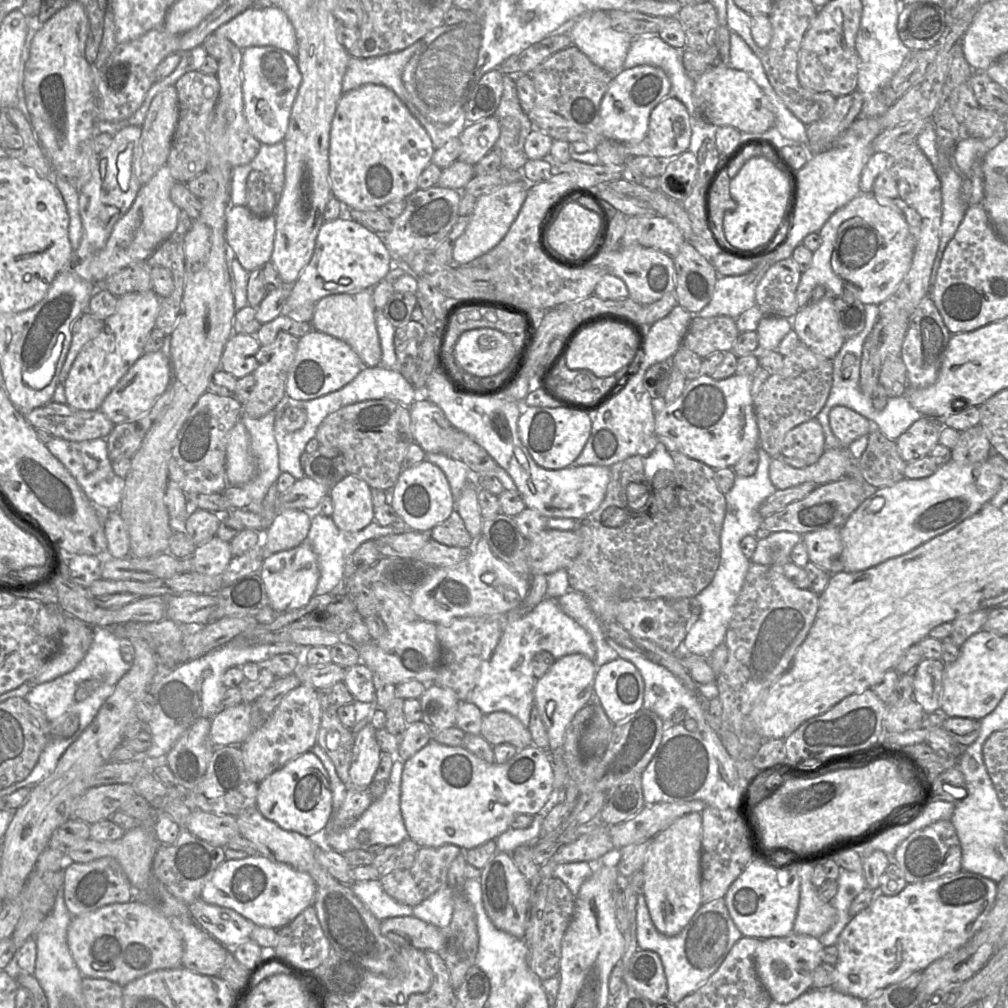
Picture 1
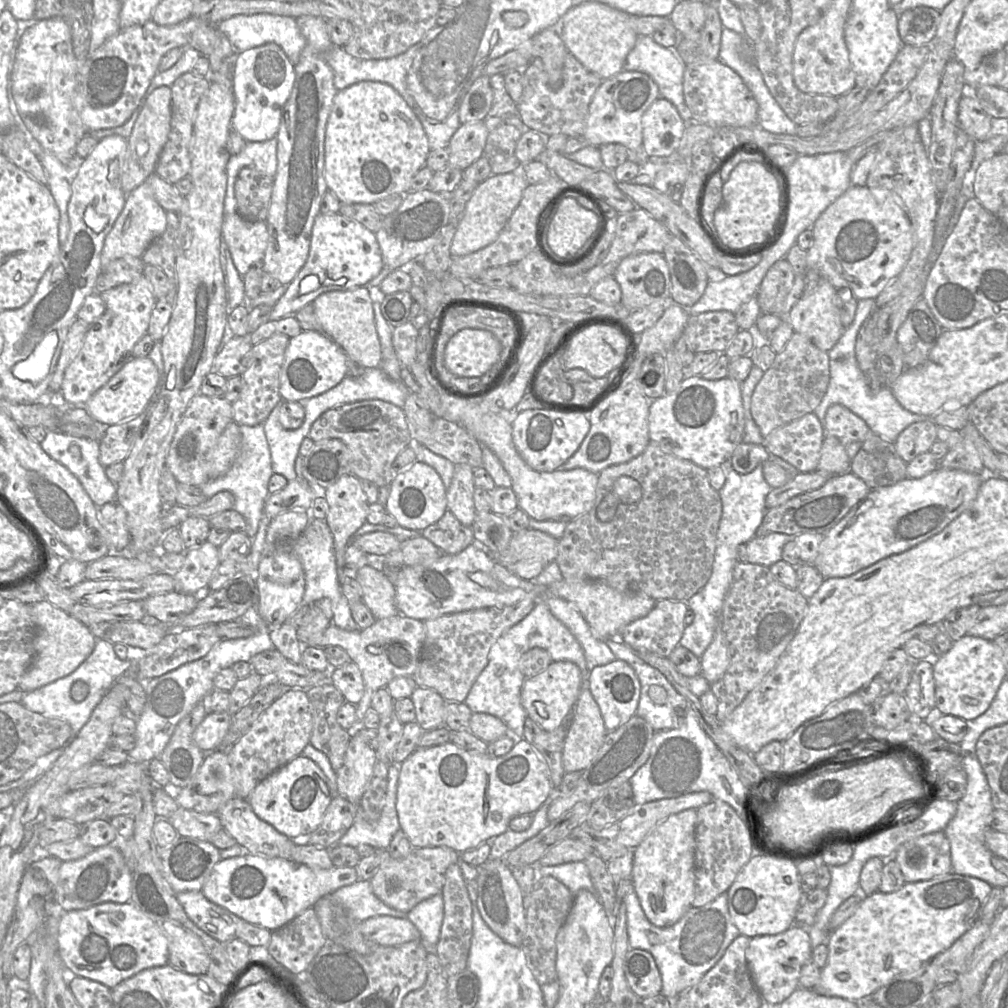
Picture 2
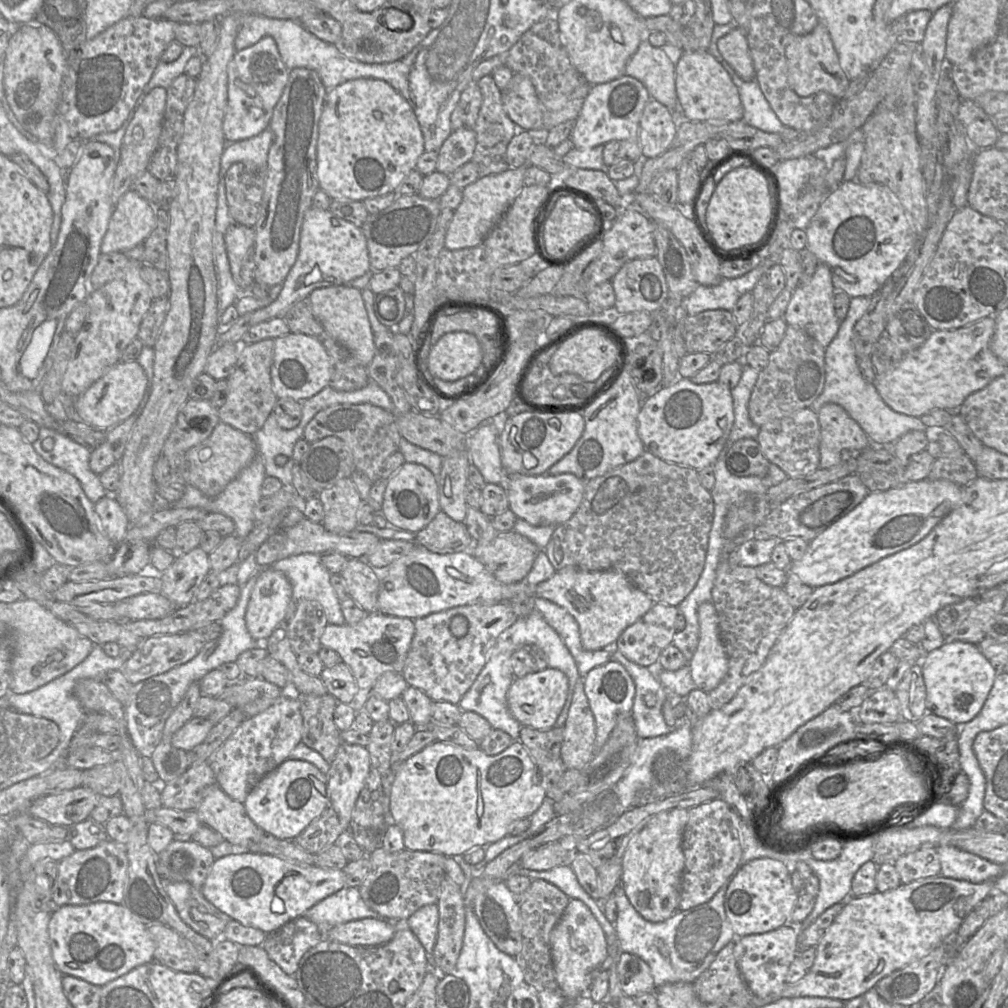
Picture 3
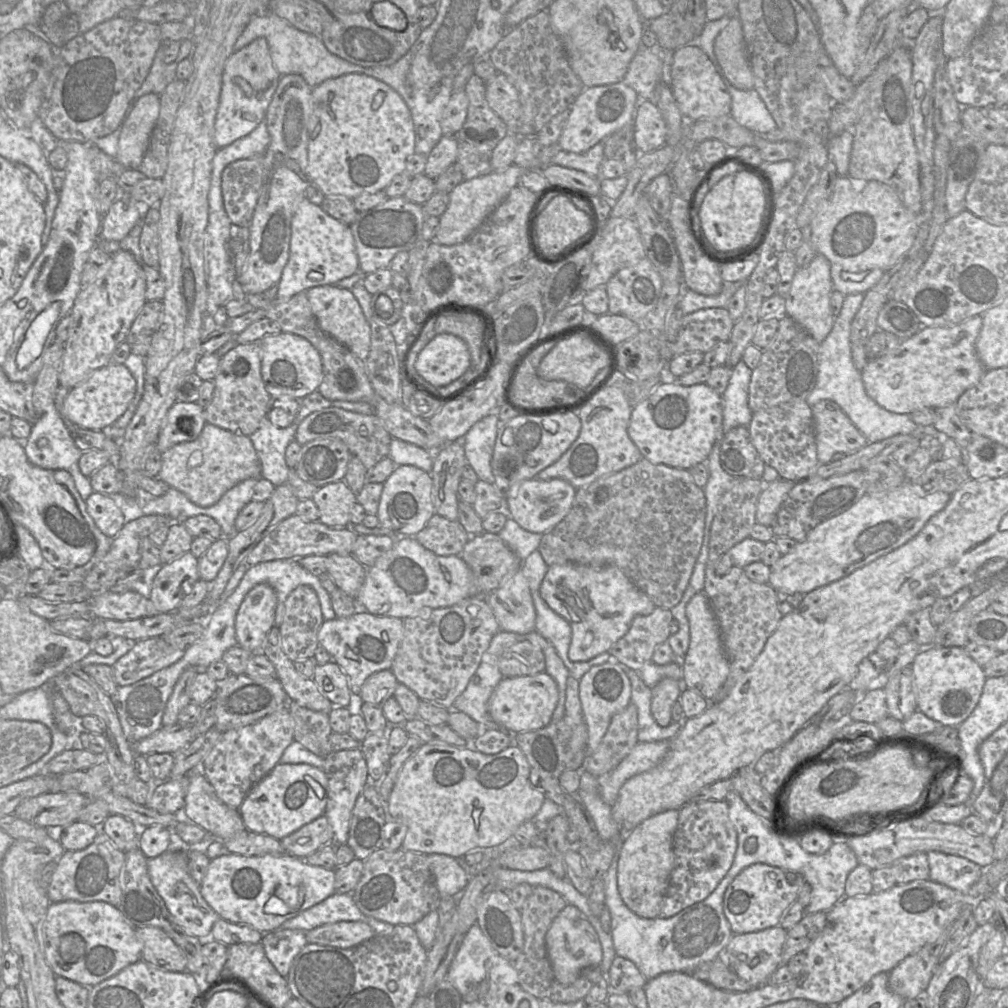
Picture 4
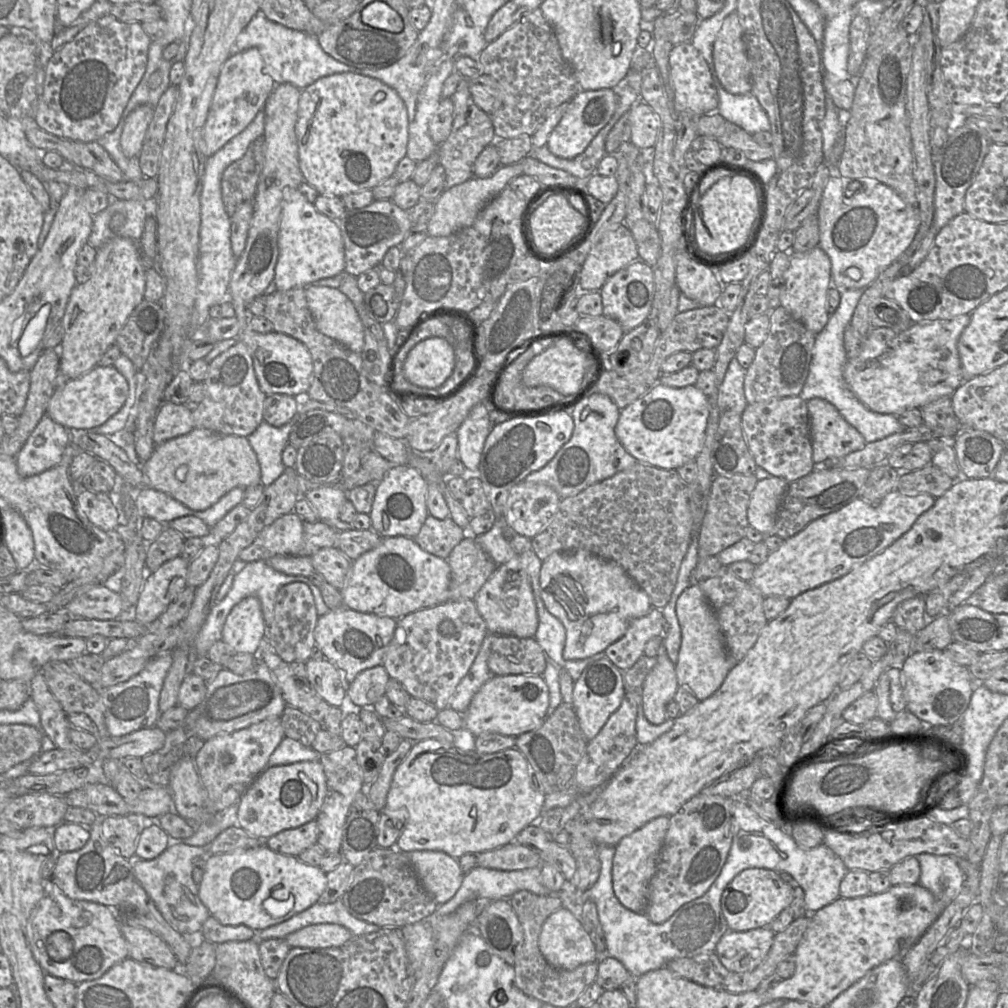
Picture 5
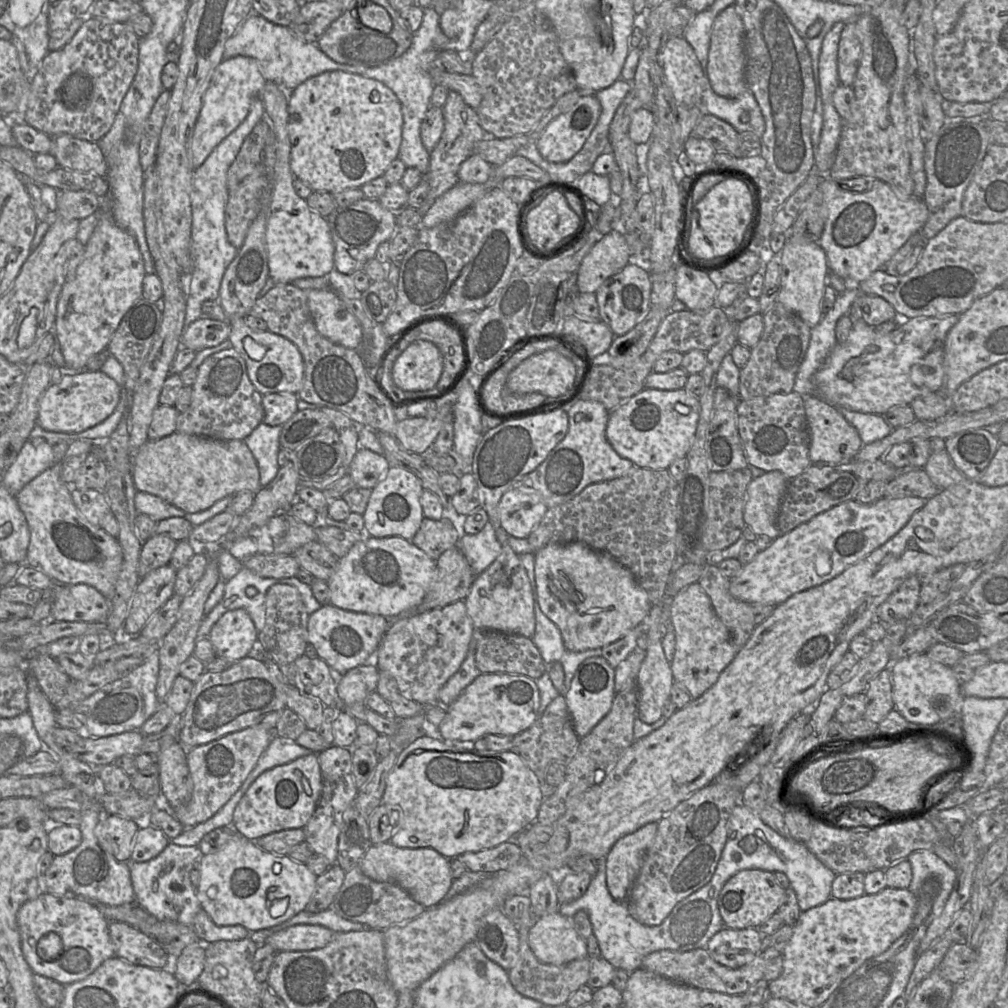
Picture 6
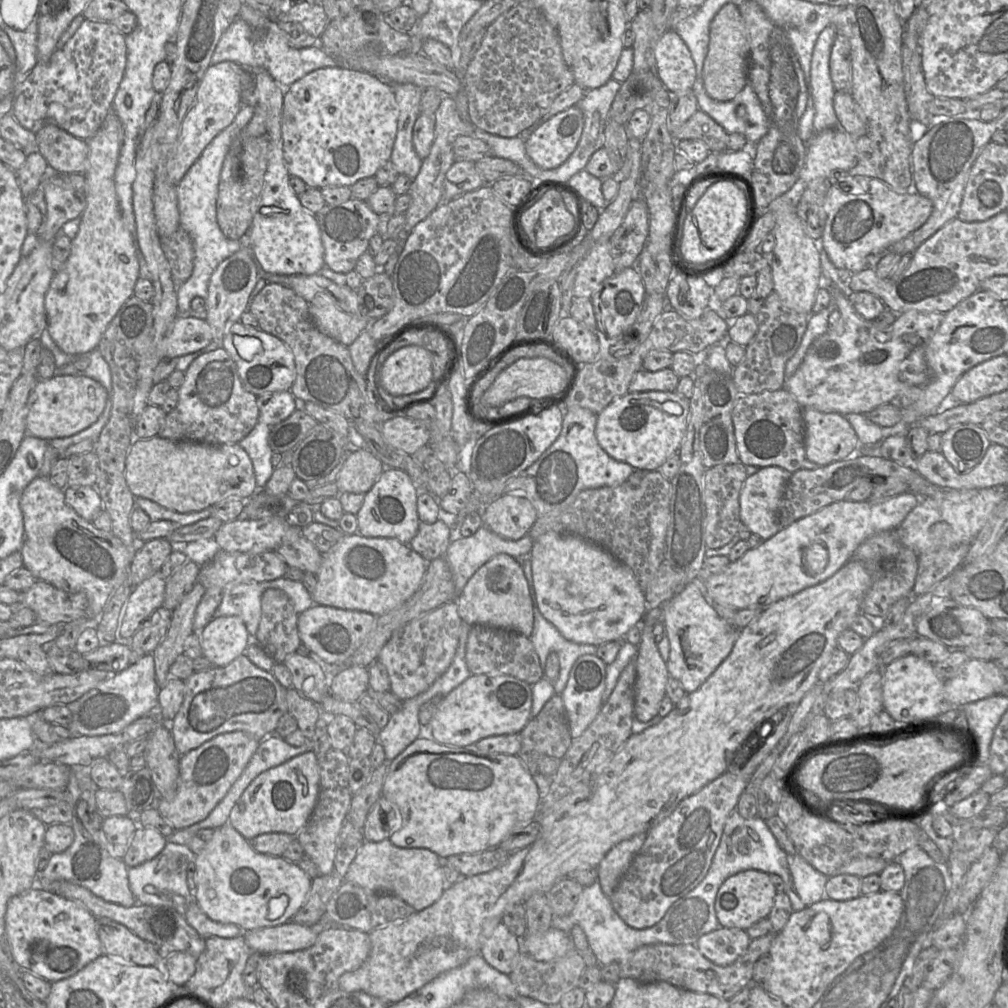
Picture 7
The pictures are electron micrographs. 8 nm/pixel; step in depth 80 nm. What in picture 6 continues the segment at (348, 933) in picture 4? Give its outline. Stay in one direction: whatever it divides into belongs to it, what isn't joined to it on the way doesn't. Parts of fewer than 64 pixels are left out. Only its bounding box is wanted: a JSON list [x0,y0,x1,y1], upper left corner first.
[266,924,335,952]

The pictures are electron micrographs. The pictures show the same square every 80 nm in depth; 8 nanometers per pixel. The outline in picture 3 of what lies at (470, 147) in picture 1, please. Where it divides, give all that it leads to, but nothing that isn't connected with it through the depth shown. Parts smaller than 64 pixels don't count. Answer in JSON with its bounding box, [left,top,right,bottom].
[436,127,476,176]

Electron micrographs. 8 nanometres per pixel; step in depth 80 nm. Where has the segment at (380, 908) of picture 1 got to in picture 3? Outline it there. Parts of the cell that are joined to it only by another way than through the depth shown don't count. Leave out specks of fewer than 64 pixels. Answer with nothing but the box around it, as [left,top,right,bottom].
[304,887,383,931]

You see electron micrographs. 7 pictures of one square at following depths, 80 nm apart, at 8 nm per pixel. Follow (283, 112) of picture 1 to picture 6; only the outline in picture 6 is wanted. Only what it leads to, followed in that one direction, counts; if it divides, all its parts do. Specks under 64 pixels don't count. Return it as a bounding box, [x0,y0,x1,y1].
[189,57,265,168]

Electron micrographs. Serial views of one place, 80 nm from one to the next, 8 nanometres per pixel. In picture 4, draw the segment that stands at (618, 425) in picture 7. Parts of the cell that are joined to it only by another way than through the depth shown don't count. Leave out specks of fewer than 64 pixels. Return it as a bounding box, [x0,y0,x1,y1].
[628,377,724,470]

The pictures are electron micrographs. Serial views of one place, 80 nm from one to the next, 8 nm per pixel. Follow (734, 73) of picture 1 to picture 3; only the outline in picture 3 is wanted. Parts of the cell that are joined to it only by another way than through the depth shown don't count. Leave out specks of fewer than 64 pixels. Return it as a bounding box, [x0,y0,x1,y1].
[675,51,744,121]

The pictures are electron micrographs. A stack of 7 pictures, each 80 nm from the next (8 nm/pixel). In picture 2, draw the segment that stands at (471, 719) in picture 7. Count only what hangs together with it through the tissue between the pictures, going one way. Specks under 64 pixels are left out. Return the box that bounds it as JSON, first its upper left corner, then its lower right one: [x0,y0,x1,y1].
[521,661,583,731]

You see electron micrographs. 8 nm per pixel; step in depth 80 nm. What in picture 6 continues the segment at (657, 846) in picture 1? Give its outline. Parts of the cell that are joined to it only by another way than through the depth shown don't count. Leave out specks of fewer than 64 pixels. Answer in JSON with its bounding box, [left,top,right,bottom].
[605,823,657,902]

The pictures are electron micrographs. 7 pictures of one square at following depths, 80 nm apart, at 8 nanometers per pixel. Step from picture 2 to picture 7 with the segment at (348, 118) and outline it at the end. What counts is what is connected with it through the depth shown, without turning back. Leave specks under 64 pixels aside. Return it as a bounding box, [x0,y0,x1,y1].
[282,67,398,188]

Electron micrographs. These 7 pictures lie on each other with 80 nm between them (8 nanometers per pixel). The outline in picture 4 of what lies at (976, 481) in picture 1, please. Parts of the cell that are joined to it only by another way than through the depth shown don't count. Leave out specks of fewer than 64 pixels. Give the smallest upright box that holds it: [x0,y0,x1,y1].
[768,481,951,594]

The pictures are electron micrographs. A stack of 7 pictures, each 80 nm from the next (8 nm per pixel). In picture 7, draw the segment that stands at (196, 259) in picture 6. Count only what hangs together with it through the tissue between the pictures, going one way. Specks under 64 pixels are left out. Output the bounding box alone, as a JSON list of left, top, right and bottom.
[176,103,254,313]

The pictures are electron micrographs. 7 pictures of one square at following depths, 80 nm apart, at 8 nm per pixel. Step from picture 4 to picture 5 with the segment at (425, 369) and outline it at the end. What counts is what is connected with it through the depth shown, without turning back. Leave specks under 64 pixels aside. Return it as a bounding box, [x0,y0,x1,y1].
[403,337,455,389]

